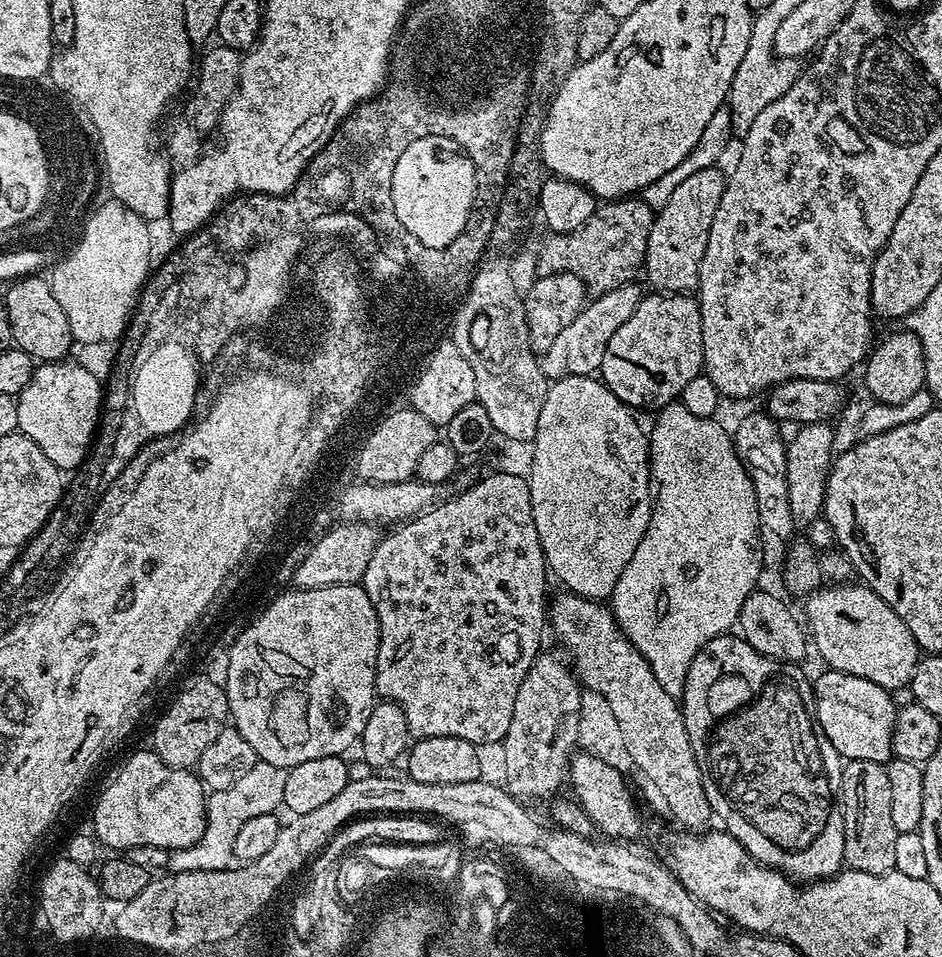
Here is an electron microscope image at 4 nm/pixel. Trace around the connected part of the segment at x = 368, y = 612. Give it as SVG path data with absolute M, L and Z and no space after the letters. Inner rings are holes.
M339 584L306 590L296 588L292 592L284 592L281 596L273 595L269 599L272 608L264 613L257 624L240 638L232 654L231 676L229 677L229 691L231 693L232 711L240 726L238 731L250 746L254 746L257 761L264 761L271 766L285 769L302 766L302 762L310 762L310 758L326 758L327 756L344 756L347 748L355 749L360 736L366 730L366 718L370 718L373 704L377 703L376 694L376 659L380 645L380 623L376 606L370 602L366 590L360 584Z

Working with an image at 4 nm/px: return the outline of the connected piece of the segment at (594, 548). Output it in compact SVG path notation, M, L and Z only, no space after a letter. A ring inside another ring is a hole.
M589 376L564 377L553 381L549 387L544 405L540 411L535 438L532 441L531 466L528 469L528 489L531 494L531 510L534 514L535 529L538 530L539 542L543 548L545 565L548 570L567 587L573 595L586 597L588 600L605 601L611 597L617 578L630 562L638 543L645 536L652 517L654 503L654 490L651 479L651 456L648 445L650 443L647 433L644 432L637 420L635 413L599 379Z

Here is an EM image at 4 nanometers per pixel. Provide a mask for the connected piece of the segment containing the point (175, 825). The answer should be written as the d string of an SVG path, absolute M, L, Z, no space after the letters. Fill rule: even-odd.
M152 750L136 752L120 768L120 773L108 784L108 789L96 800L96 809L92 812L94 836L101 845L108 848L141 848L154 846L169 850L194 846L203 837L207 824L207 799L204 783L195 771L186 768L166 766Z

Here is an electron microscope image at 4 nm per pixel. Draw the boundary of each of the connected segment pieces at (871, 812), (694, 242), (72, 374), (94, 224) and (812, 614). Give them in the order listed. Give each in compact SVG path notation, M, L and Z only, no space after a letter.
M849 760L842 770L840 807L844 809L844 864L866 874L886 874L894 869L897 832L890 811L890 778L885 765Z
M723 167L698 170L698 174L690 174L676 189L674 195L666 206L662 206L652 217L650 226L650 242L646 246L646 258L643 271L648 272L648 280L653 284L653 289L664 294L688 294L699 289L700 271L702 270L702 258L706 254L706 242L710 238L710 226L714 222L714 210L718 210L718 202L722 202L726 172Z
M41 363L30 380L30 386L20 392L16 409L19 431L30 437L54 466L76 470L97 435L102 413L102 380L91 367L68 363Z
M112 198L109 199L108 202L109 204L102 205L96 213L93 211L91 215L85 219L83 232L80 233L79 239L72 250L69 251L67 255L65 255L63 259L61 259L59 263L51 269L53 272L52 276L50 275L50 283L54 298L58 298L58 302L62 306L62 311L66 314L66 322L70 322L70 330L72 331L73 341L80 343L81 340L84 344L100 344L103 340L112 340L112 342L119 341L121 336L123 336L124 329L127 327L127 321L131 315L131 309L135 305L136 300L139 299L139 292L141 288L144 287L144 284L152 270L152 265L150 266L152 262L152 236L148 228L150 226L145 222L144 218L125 207L122 203L120 203L120 201Z
M863 583L840 584L837 588L821 587L807 597L808 601L808 620L806 628L810 633L811 643L814 648L820 651L820 656L825 660L827 667L833 672L845 672L858 678L866 678L878 686L889 690L897 690L903 686L911 685L912 675L918 666L922 650L916 644L914 634L894 614L894 610L878 594L874 594L872 589Z

